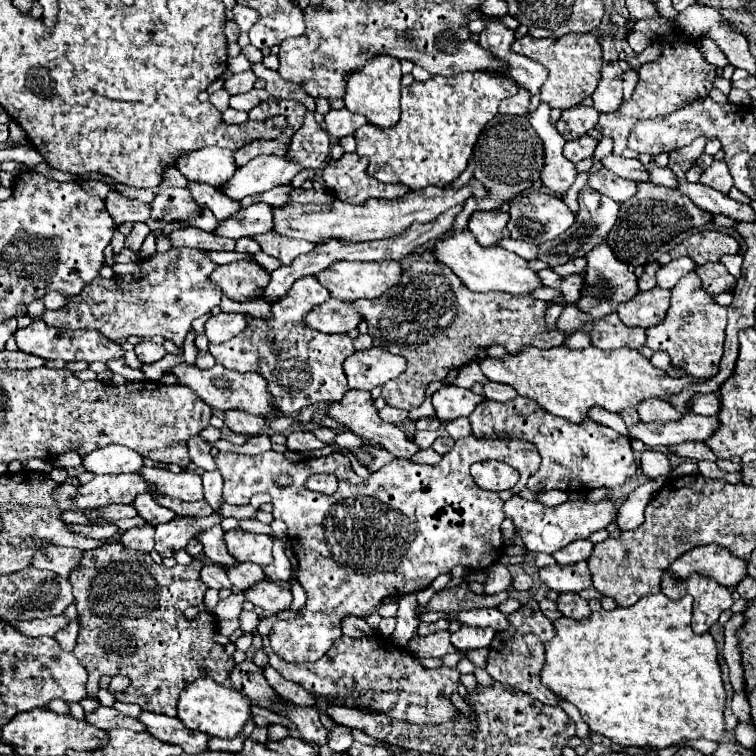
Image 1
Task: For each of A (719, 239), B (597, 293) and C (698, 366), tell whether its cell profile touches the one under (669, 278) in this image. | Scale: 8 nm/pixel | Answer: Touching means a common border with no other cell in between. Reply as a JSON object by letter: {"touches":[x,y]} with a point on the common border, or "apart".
{"A":{"touches":[688,256]},"B":"apart","C":{"touches":[683,276]}}

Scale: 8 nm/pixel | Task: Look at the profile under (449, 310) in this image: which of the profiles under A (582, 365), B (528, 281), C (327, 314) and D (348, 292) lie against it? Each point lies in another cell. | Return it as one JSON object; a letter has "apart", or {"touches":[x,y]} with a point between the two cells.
{"A":{"touches":[535,347]},"B":{"touches":[477,291]},"C":{"touches":[357,310]},"D":{"touches":[382,293]}}

